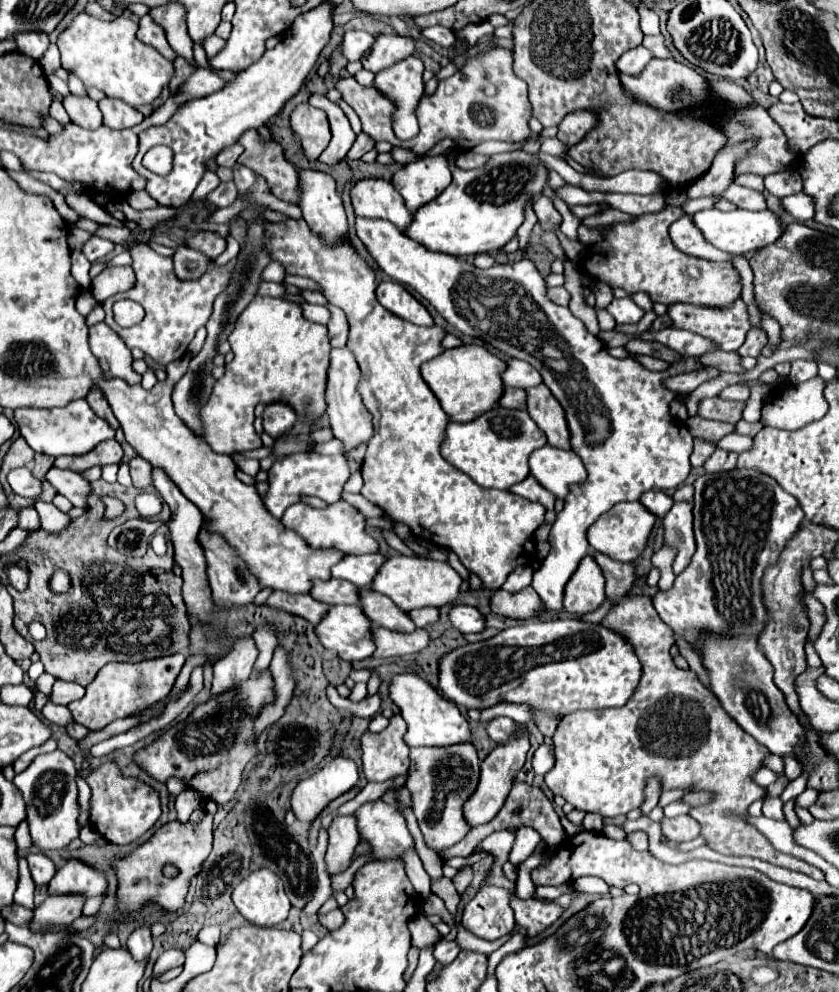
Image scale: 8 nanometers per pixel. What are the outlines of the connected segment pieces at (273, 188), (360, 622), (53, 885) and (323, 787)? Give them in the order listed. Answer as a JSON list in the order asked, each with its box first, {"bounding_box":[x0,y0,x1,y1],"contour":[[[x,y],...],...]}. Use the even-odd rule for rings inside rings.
[{"bounding_box":[238,129,298,203],"contour":[[[254,129],[244,131],[238,141],[246,149],[239,161],[266,179],[272,195],[282,201],[298,203],[298,173],[296,167],[284,159],[282,147],[274,141],[262,145]]]},{"bounding_box":[316,605,372,661],"contour":[[[334,605],[316,625],[316,637],[326,647],[338,653],[344,661],[366,659],[372,655],[372,625],[358,605]]]},{"bounding_box":[47,859,108,897],"contour":[[[68,859],[66,865],[56,871],[56,875],[52,877],[52,881],[48,883],[47,887],[50,889],[50,893],[80,891],[86,897],[92,897],[92,895],[106,891],[108,881],[100,869],[88,865],[80,859]]]},{"bounding_box":[292,753,358,823],"contour":[[[340,753],[314,775],[298,781],[292,793],[292,811],[302,823],[310,823],[332,799],[358,783],[358,767],[352,757]]]}]

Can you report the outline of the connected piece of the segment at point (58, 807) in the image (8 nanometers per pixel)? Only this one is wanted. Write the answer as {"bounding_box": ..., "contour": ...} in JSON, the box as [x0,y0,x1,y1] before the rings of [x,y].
{"bounding_box":[14,755,80,851],"contour":[[[44,755],[36,757],[28,771],[22,771],[14,777],[14,785],[22,791],[26,801],[26,821],[30,827],[32,843],[40,851],[62,849],[80,833],[80,805],[78,805],[78,785],[76,785],[76,765],[70,757]]]}

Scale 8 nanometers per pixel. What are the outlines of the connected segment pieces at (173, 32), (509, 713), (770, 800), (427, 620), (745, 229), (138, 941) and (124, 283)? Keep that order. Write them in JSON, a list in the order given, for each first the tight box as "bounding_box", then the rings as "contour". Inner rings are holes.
[{"bounding_box":[150,1,194,63],"contour":[[[172,1],[168,7],[152,9],[150,17],[154,19],[154,23],[158,23],[166,31],[166,39],[172,45],[172,49],[176,51],[176,55],[186,59],[188,63],[194,63],[194,55],[192,55],[194,43],[186,31],[184,7],[180,7],[176,1]]]},{"bounding_box":[480,702,533,725],"contour":[[[500,702],[490,708],[482,710],[480,722],[486,725],[488,721],[499,716],[510,717],[516,722],[526,724],[533,720],[533,710],[526,704]]]},{"bounding_box":[762,797,784,821],"contour":[[[766,797],[764,801],[764,809],[762,813],[770,819],[776,819],[776,821],[782,821],[784,819],[784,803],[780,797]]]},{"bounding_box":[408,607,438,627],"contour":[[[422,607],[422,609],[412,609],[408,611],[410,619],[414,621],[416,627],[426,627],[432,625],[438,619],[438,609],[436,607]]]},{"bounding_box":[692,209,782,253],"contour":[[[706,209],[706,211],[698,211],[696,215],[692,215],[694,223],[698,225],[698,229],[704,233],[704,237],[718,249],[726,251],[726,253],[754,253],[760,251],[772,243],[776,243],[782,233],[782,221],[776,213],[772,213],[770,209],[764,211],[744,211],[744,209],[734,209],[728,213],[722,213],[718,209]]]},{"bounding_box":[128,925,152,959],"contour":[[[140,925],[138,929],[134,929],[128,937],[128,949],[132,951],[134,959],[146,959],[152,951],[152,933],[150,933],[150,925]]]},{"bounding_box":[92,267,134,301],"contour":[[[108,267],[92,279],[92,293],[98,301],[106,301],[116,293],[128,291],[132,283],[134,283],[132,267]]]}]

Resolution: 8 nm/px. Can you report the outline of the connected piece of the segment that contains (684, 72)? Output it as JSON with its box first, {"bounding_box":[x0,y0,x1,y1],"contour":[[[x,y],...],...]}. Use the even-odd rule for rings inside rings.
{"bounding_box":[620,59,710,111],"contour":[[[652,59],[640,75],[622,75],[620,81],[632,97],[648,101],[648,105],[664,111],[682,111],[694,105],[710,103],[706,79],[692,67],[686,67],[674,59]]]}

